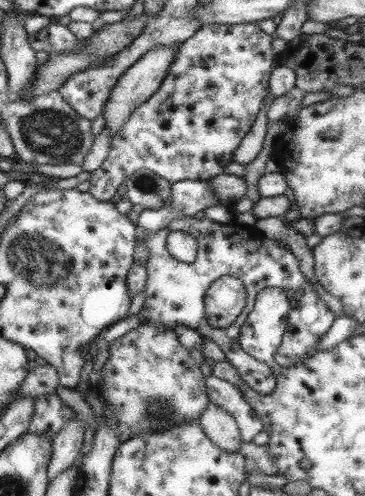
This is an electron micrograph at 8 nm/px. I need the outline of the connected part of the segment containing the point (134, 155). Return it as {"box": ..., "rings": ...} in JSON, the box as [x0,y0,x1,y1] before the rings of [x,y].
{"box":[88,23,278,202],"rings":[[[255,23],[200,26],[199,30],[193,33],[193,36],[187,38],[187,40],[177,48],[175,58],[173,58],[173,62],[171,62],[171,67],[167,69],[167,76],[161,80],[159,88],[155,90],[154,94],[151,94],[151,97],[147,101],[132,111],[129,118],[123,123],[123,126],[120,126],[116,136],[110,139],[111,146],[109,146],[103,164],[91,173],[91,177],[88,180],[90,182],[88,193],[99,202],[110,202],[112,197],[116,196],[117,186],[119,186],[126,177],[139,169],[154,172],[157,176],[164,178],[170,183],[186,180],[207,181],[221,173],[221,168],[233,162],[235,148],[239,146],[239,141],[245,136],[251,124],[253,124],[267,96],[266,89],[268,88],[269,76],[274,69],[273,62],[278,59],[278,56],[273,55],[273,52],[271,52],[271,40],[271,36],[262,32]]]}

